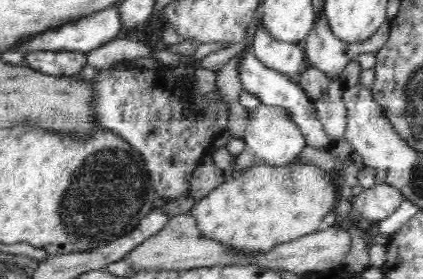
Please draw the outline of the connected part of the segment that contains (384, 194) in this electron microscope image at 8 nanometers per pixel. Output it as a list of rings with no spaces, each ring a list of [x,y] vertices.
[[[378,183],[352,198],[351,206],[362,219],[377,224],[391,216],[404,201],[402,192],[388,183]]]

